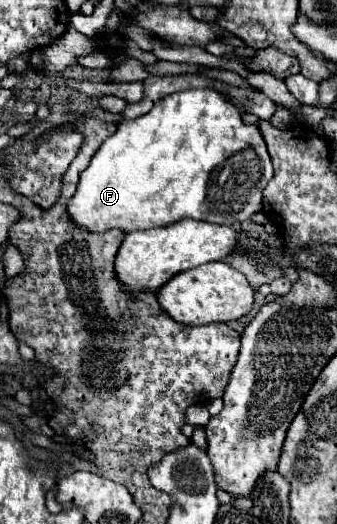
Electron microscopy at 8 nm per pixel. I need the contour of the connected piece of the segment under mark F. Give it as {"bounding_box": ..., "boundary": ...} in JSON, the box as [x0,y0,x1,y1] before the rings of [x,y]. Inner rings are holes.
{"bounding_box":[67,89,273,233],"boundary":[[[189,89],[189,91],[167,95],[165,99],[155,103],[153,109],[143,117],[119,123],[115,135],[105,139],[105,143],[101,145],[101,149],[93,157],[91,165],[81,173],[77,191],[67,203],[67,213],[69,213],[69,219],[77,227],[87,229],[87,231],[97,231],[97,233],[109,231],[109,229],[121,229],[123,233],[129,233],[129,231],[139,231],[139,229],[167,227],[167,225],[173,225],[173,223],[177,223],[181,219],[187,219],[187,217],[217,223],[217,225],[239,225],[239,223],[251,219],[253,213],[261,211],[261,193],[263,193],[263,189],[265,189],[265,185],[269,183],[271,177],[273,177],[273,167],[271,167],[271,159],[269,159],[269,153],[267,153],[267,147],[265,147],[265,141],[263,141],[263,135],[261,135],[259,127],[245,125],[241,121],[239,109],[223,93],[219,93],[215,89]],[[225,161],[227,161],[227,173],[215,173],[215,171],[219,171],[221,165],[225,165]]]}

